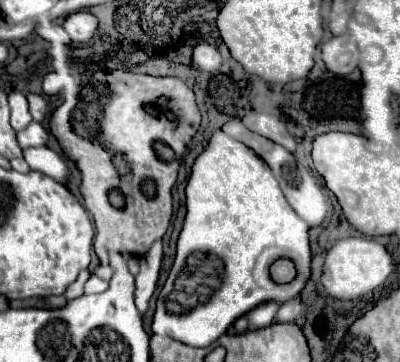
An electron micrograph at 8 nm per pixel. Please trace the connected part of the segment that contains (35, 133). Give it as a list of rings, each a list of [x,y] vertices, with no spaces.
[[[32,123],[30,127],[26,127],[24,131],[18,133],[18,141],[20,141],[22,149],[26,149],[26,147],[40,147],[40,145],[46,145],[48,131],[42,125]]]

